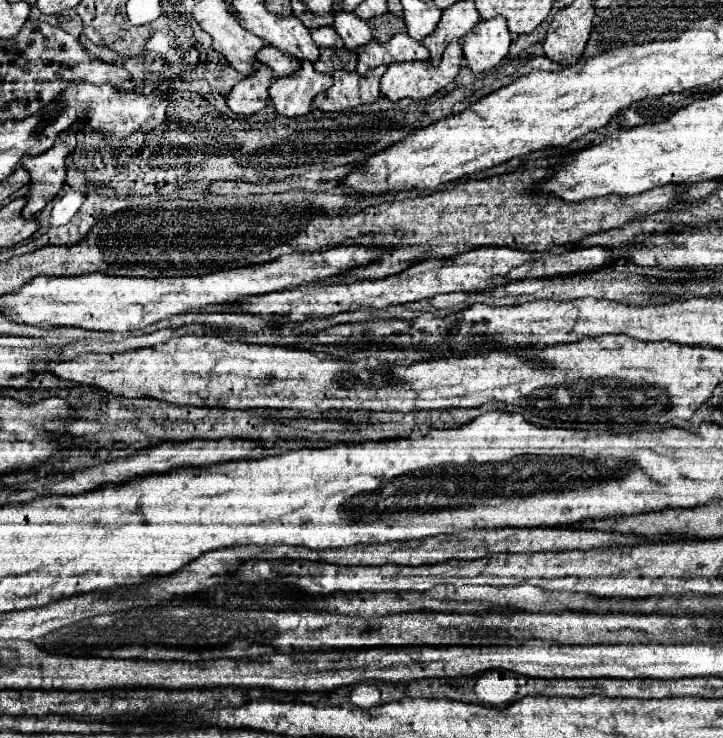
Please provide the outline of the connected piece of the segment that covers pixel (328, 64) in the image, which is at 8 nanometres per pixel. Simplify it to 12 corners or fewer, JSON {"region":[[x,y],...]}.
{"region":[[321,50],[315,70],[333,74],[339,68],[337,54]]}

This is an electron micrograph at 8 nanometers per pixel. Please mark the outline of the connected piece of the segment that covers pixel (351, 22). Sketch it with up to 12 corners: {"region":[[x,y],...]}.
{"region":[[335,6],[335,30],[345,50],[373,40],[365,20]]}

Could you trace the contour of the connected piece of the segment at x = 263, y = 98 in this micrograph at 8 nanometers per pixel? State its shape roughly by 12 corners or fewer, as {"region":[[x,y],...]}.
{"region":[[263,68],[241,80],[227,96],[235,114],[261,112],[275,76]]}

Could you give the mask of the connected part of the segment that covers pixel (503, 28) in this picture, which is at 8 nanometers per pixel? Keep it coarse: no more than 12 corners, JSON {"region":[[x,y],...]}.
{"region":[[497,16],[481,20],[463,40],[473,72],[507,56],[511,36]]}

